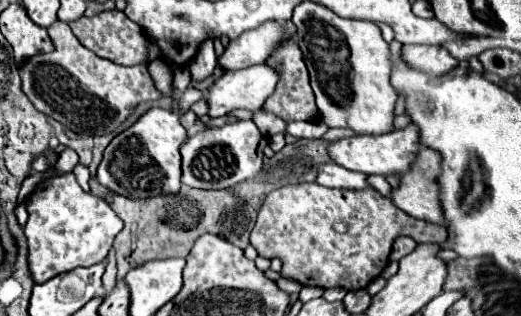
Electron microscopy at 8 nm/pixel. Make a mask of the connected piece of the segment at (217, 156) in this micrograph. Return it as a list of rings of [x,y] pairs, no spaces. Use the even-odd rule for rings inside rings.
[[[252,121],[226,123],[224,127],[212,127],[188,137],[182,145],[182,173],[184,185],[196,189],[230,189],[242,181],[256,179],[262,173],[264,151],[258,151],[264,135]]]

